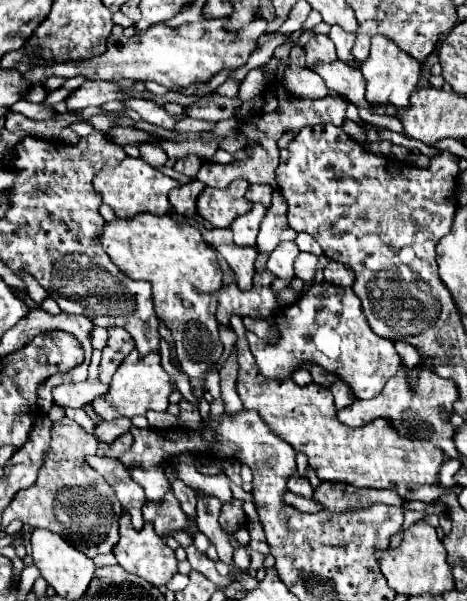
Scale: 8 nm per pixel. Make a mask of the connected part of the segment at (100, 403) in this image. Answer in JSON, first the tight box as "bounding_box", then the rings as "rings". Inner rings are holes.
{"bounding_box":[92,350,172,422],"rings":[[[132,350],[126,360],[120,364],[120,368],[116,370],[108,392],[100,398],[96,398],[92,402],[96,414],[106,420],[112,422],[116,418],[134,418],[134,416],[146,416],[148,410],[166,410],[168,408],[168,396],[172,392],[170,386],[170,376],[164,372],[162,364],[160,364],[160,354],[158,352],[150,352],[148,356],[140,356],[136,350]]]}

